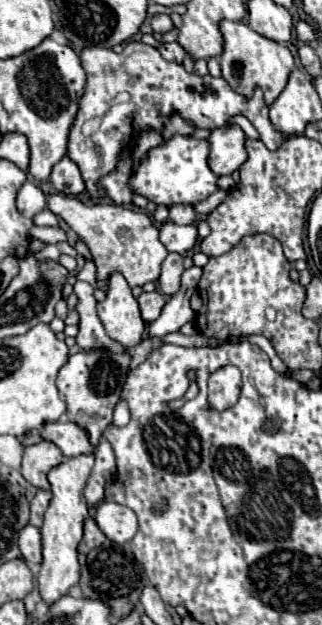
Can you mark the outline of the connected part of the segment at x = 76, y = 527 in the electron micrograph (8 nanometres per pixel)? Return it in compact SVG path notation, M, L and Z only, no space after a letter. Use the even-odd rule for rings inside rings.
M82 455L68 459L48 473L52 485L52 501L44 513L42 531L42 563L38 571L38 593L46 605L52 605L62 595L68 595L70 589L79 582L80 564L78 561L78 543L82 539L82 523L88 517L88 507L84 499L84 485L90 477L94 459L92 455Z

